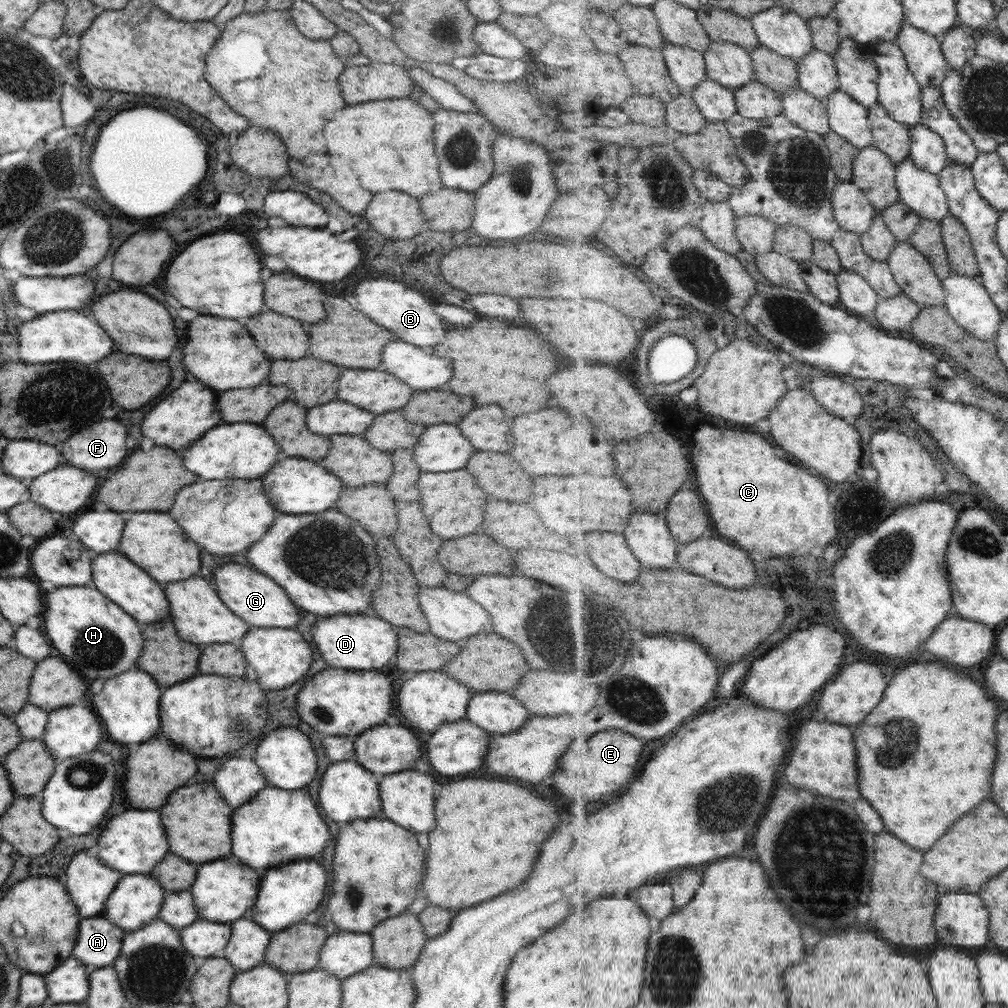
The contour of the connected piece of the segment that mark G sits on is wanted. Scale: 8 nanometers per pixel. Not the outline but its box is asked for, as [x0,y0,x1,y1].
[211,564,299,628]

